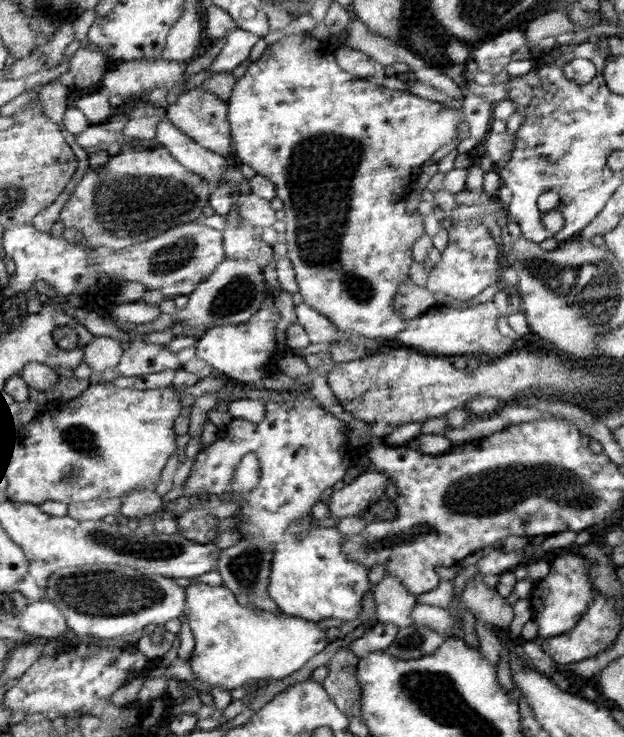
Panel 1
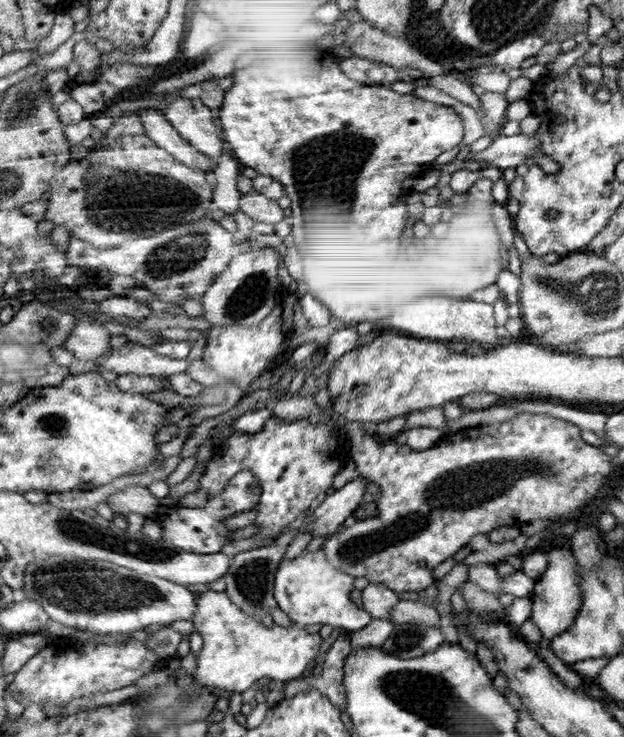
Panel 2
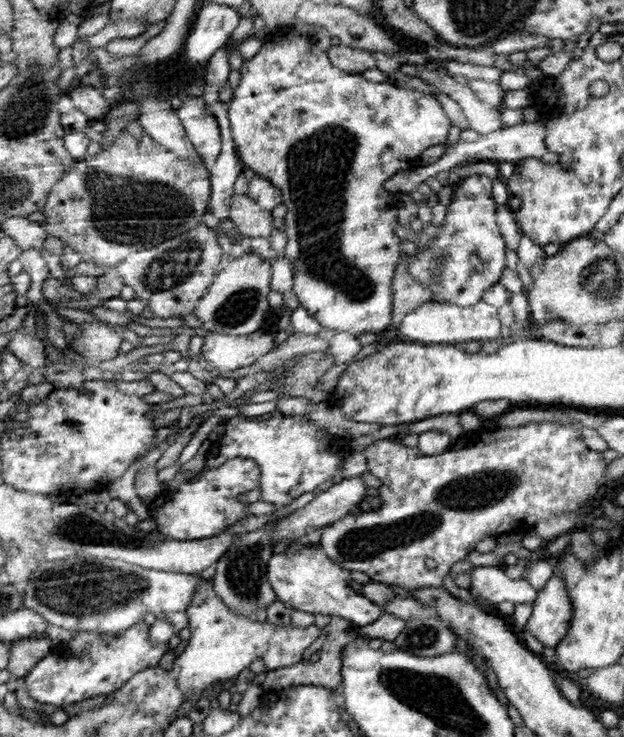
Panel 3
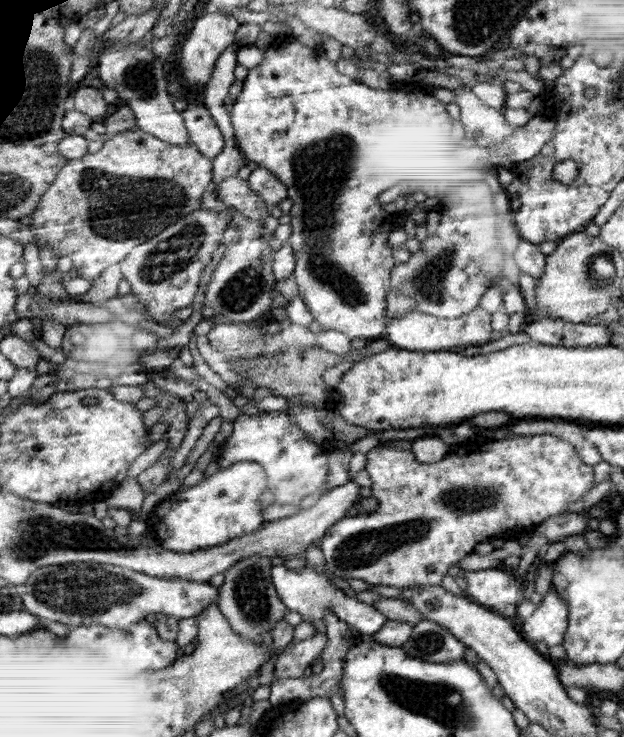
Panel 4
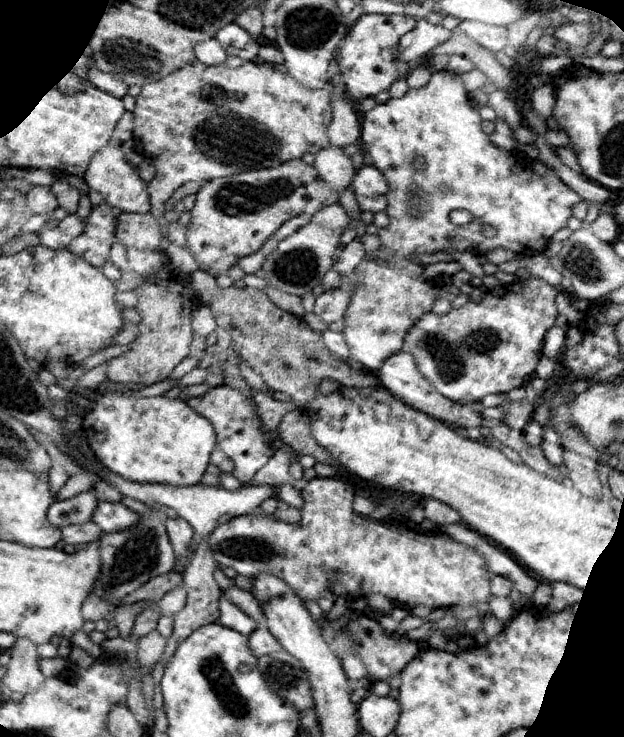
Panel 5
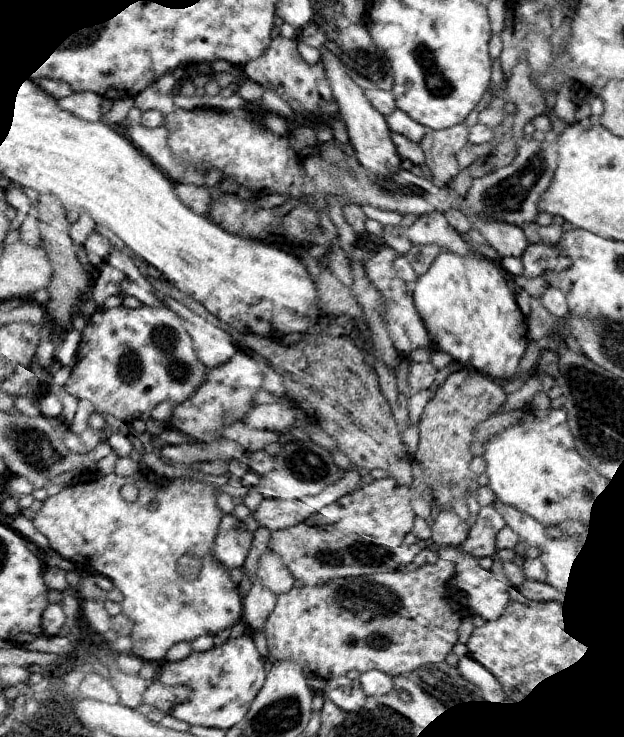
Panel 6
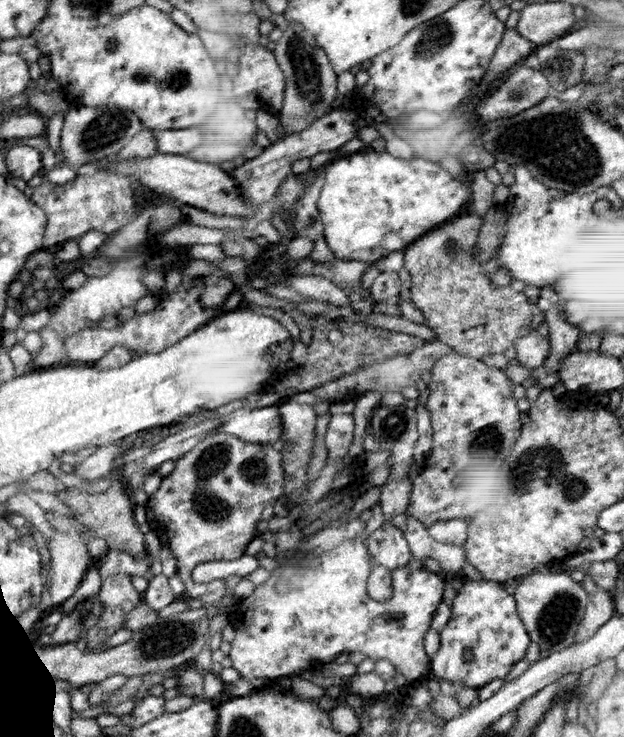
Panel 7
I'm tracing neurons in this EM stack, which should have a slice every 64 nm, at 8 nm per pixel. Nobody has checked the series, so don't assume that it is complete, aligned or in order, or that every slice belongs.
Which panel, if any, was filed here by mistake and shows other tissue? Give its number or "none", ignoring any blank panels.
none

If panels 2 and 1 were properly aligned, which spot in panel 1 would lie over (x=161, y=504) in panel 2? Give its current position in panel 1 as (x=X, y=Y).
(x=170, y=498)

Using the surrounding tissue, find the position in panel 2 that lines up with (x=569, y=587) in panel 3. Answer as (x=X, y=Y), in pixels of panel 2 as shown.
(x=569, y=580)

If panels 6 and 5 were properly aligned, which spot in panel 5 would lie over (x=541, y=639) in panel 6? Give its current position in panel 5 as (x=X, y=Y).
(x=51, y=135)

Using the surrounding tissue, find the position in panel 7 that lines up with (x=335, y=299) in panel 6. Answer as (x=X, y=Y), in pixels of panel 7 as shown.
(x=287, y=312)

